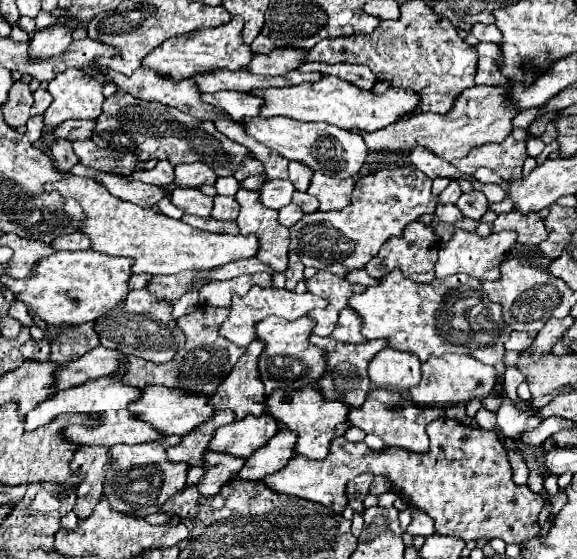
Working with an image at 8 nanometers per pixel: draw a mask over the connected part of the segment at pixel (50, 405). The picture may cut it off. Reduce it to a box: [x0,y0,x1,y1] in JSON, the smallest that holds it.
[24,377,138,431]

